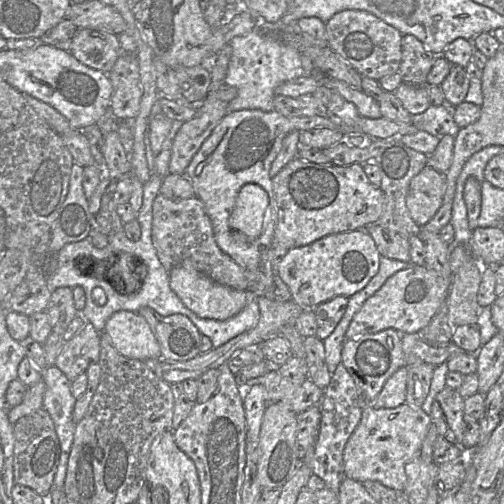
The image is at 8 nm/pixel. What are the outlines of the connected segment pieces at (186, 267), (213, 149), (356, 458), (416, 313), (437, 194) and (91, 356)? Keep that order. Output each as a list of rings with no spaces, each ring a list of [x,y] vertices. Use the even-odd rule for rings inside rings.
[[[183,260],[169,271],[169,284],[183,304],[200,318],[227,320],[238,314],[251,299],[256,299],[252,293],[216,283],[198,271],[191,260]]]
[[[244,109],[228,112],[216,125],[208,138],[203,142],[186,168],[184,175],[189,178],[194,188],[195,195],[204,204],[206,213],[208,214],[212,223],[217,245],[236,263],[249,271],[258,270],[262,251],[271,247],[273,243],[275,225],[277,222],[277,205],[273,192],[272,177],[270,176],[271,164],[278,155],[282,146],[282,141],[288,133],[295,130],[302,132],[315,127],[339,130],[345,134],[345,132],[339,126],[335,125],[325,115],[286,117],[274,110],[262,111],[259,109]],[[249,183],[258,184],[265,190],[265,192],[268,194],[269,205],[265,212],[260,236],[251,243],[236,243],[231,235],[230,215],[234,208],[239,190],[242,188],[242,186]]]
[[[404,403],[396,408],[375,408],[369,404],[363,410],[359,424],[344,448],[343,461],[346,478],[360,483],[368,480],[378,481],[388,488],[404,490],[407,482],[405,466],[414,458],[421,457],[422,443],[431,422],[431,416],[426,414],[422,407]]]
[[[414,265],[396,272],[370,296],[354,315],[345,333],[345,340],[374,334],[392,328],[398,333],[417,333],[426,327],[445,303],[451,279],[445,278],[426,266]]]
[[[432,166],[424,167],[409,184],[406,206],[413,221],[423,227],[437,213],[446,189],[444,174]]]
[[[87,322],[71,339],[65,341],[55,365],[72,382],[87,368],[99,362],[100,335],[96,328]]]

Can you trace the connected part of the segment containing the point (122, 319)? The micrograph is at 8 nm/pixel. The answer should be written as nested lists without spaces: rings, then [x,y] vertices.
[[[115,312],[103,331],[110,336],[113,346],[124,357],[141,361],[161,359],[160,347],[150,325],[137,312]]]

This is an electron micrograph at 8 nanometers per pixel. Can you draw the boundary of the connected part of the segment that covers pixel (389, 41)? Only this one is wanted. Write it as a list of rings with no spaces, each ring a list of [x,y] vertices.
[[[344,10],[336,13],[325,26],[327,44],[361,76],[379,81],[398,72],[403,35],[375,15],[363,10]]]

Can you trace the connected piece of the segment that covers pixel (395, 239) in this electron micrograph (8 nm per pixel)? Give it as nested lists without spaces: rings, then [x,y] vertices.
[[[378,223],[369,225],[364,230],[373,238],[381,256],[410,262],[409,238],[405,238]]]

